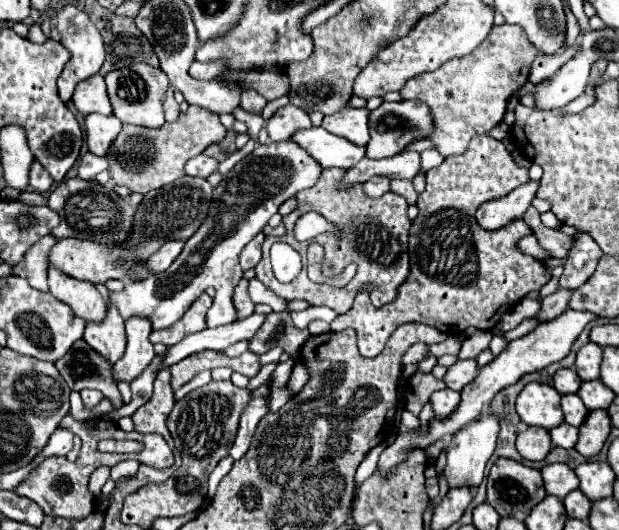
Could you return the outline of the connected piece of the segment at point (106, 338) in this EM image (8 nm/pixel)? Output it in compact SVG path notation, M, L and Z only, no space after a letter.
M110 308L104 322L88 324L84 330L84 340L92 350L96 350L104 360L116 364L126 348L126 334L124 334L124 320L120 318L116 308Z

